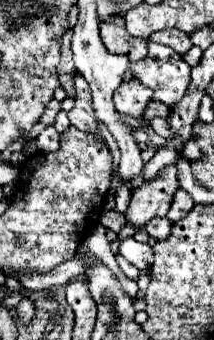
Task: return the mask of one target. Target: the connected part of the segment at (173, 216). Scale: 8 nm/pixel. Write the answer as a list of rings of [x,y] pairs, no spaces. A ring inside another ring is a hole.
[[[177,189],[175,197],[173,197],[173,203],[171,203],[171,209],[167,213],[167,219],[171,223],[177,223],[179,219],[183,219],[193,209],[193,205],[195,203],[193,203],[191,195],[187,195],[187,191],[183,191],[183,189]]]

